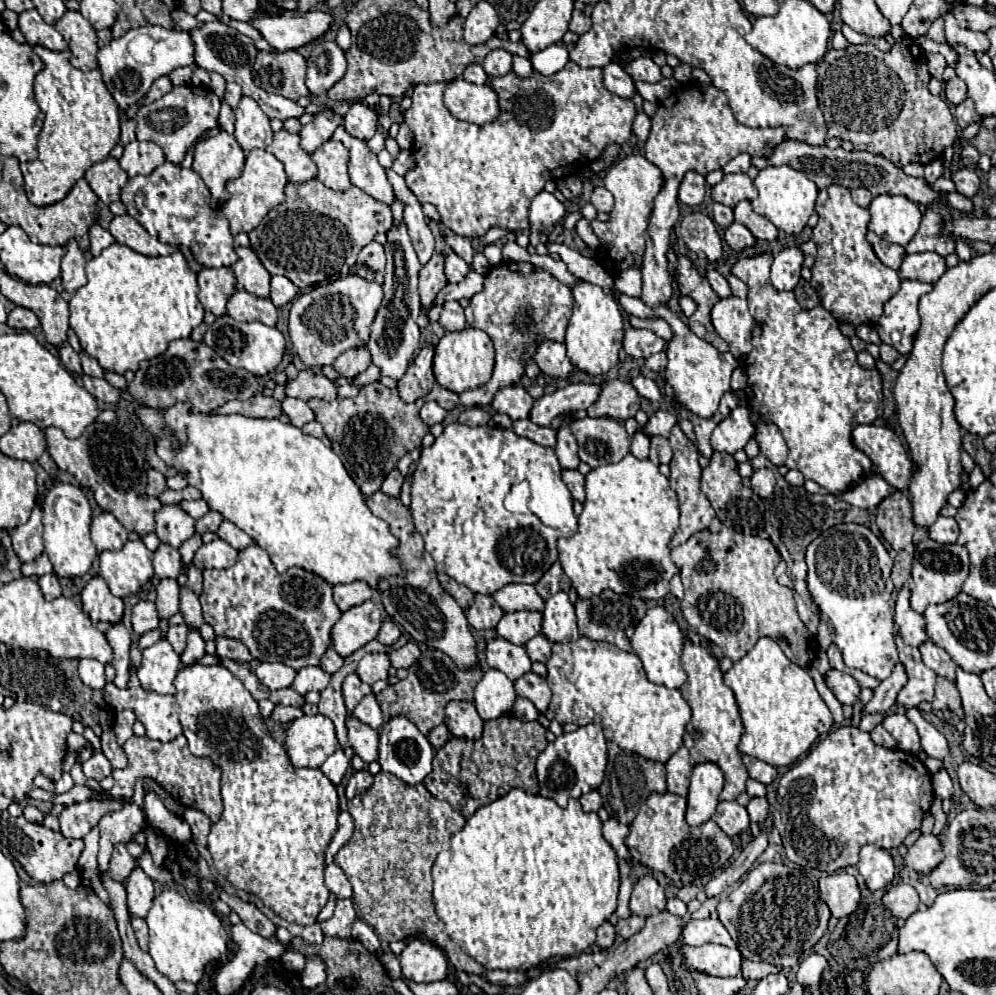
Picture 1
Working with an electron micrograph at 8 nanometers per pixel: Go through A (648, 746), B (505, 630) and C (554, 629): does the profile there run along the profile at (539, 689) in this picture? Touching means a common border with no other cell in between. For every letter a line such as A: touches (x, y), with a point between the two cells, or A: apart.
A: touches (550, 689)
B: apart
C: apart

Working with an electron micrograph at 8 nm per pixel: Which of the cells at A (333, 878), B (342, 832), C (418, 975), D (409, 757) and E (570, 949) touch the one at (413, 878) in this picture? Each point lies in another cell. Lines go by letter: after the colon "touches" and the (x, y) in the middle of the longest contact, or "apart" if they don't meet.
A: touches (346, 877)
B: touches (349, 839)
C: touches (432, 943)
D: touches (400, 778)
E: touches (444, 922)

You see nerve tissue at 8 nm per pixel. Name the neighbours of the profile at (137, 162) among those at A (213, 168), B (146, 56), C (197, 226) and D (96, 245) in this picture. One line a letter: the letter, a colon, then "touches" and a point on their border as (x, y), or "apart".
A: apart
B: apart
C: touches (148, 173)
D: apart

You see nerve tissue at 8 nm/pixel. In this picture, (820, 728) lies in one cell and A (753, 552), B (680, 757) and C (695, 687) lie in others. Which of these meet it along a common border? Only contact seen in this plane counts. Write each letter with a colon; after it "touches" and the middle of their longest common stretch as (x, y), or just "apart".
A: touches (780, 649)
B: apart
C: touches (738, 709)

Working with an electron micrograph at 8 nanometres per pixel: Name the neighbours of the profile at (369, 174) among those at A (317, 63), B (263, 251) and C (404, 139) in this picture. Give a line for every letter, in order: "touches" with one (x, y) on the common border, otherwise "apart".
A: apart
B: touches (370, 195)
C: apart

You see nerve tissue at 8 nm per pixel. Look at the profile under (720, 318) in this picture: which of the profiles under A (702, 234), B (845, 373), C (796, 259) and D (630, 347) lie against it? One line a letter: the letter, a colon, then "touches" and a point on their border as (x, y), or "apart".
A: apart
B: touches (749, 311)
C: apart
D: apart

